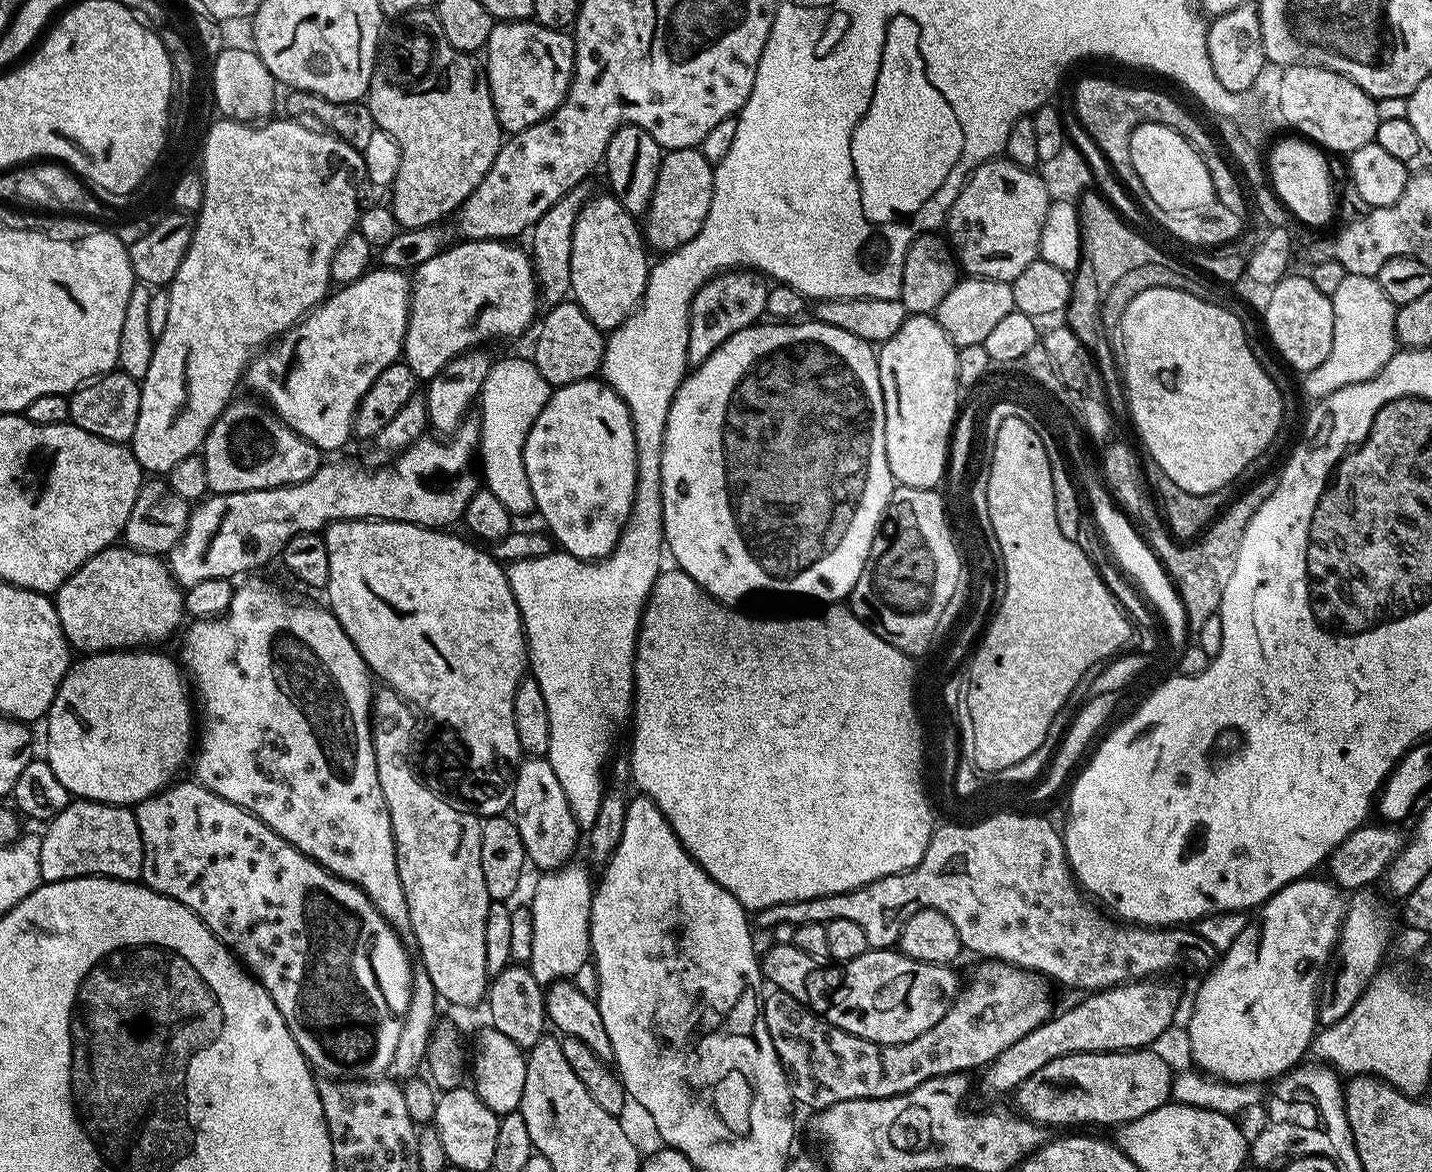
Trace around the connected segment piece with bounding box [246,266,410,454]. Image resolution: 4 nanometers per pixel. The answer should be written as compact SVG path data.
M383 266L373 267L362 278L337 287L295 326L257 352L248 366L246 384L248 380L249 386L257 392L253 393L267 401L281 422L319 448L321 453L328 454L342 447L348 439L353 439L356 411L366 390L374 386L382 370L401 359L409 299L410 280L405 273Z

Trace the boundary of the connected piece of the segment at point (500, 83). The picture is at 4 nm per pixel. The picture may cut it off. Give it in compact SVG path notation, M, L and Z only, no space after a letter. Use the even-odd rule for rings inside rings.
M527 20L493 23L486 45L488 89L501 129L511 134L542 122L568 97L572 81L575 39L567 31L550 30Z

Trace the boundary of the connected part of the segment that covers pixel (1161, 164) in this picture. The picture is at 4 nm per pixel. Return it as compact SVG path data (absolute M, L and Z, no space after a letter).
M1139 124L1130 134L1130 162L1134 170L1138 170L1138 178L1142 178L1142 186L1146 186L1146 194L1162 206L1162 210L1181 212L1205 208L1213 203L1214 193L1210 182L1210 170L1206 170L1206 162L1190 146L1190 142L1182 134L1178 134L1165 124Z

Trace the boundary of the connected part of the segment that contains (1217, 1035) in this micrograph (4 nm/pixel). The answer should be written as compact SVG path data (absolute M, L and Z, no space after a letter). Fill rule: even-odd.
M1301 878L1299 880L1292 880L1290 883L1287 884L1286 887L1284 888L1279 888L1276 893L1273 894L1270 899L1265 900L1263 904L1260 905L1259 908L1255 909L1254 915L1256 916L1253 918L1252 921L1249 922L1248 925L1245 926L1244 929L1241 930L1240 933L1237 934L1236 937L1233 938L1232 940L1232 945L1229 946L1228 949L1225 950L1223 949L1222 955L1217 959L1216 961L1216 967L1212 969L1211 972L1207 973L1203 977L1204 980L1200 984L1200 989L1197 990L1196 992L1196 1001L1193 1002L1192 1008L1192 1017L1189 1018L1188 1020L1188 1044L1190 1047L1192 1047L1192 1060L1197 1069L1199 1071L1209 1075L1209 1076L1214 1076L1218 1080L1225 1080L1227 1084L1254 1084L1257 1086L1263 1085L1263 1080L1269 1080L1269 1082L1275 1081L1277 1078L1289 1073L1292 1071L1293 1068L1297 1067L1305 1059L1303 1056L1305 1055L1306 1057L1309 1055L1310 1049L1312 1047L1312 1037L1316 1035L1318 1031L1318 1025L1316 1022L1316 993L1319 989L1320 986L1320 981L1322 979L1322 973L1327 969L1328 967L1328 962L1332 958L1332 952L1334 949L1336 949L1336 942L1337 940L1340 939L1340 928L1344 924L1344 914L1346 911L1346 900L1344 897L1344 900L1340 895L1342 895L1341 889L1337 887L1335 883L1332 884L1327 884L1326 881L1324 880L1312 880L1313 878Z

